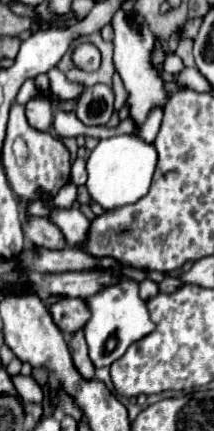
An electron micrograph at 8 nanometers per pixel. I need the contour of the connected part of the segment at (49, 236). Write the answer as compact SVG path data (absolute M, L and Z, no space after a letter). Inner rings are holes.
M33 215L23 217L23 233L27 241L39 247L47 247L47 249L67 247L63 233L47 217L33 217Z

